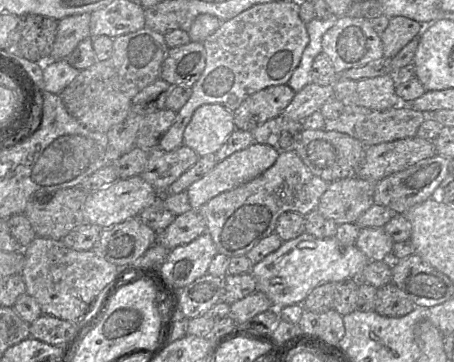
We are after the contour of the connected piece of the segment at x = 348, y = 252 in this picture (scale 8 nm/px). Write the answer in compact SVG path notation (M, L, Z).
M303 233L301 236L285 241L261 262L253 265L251 273L256 281L256 291L264 293L273 308L302 304L307 295L317 286L328 282L358 279L368 257L356 245L344 245L336 237L316 238Z

